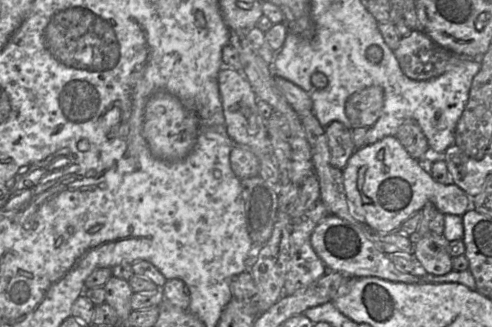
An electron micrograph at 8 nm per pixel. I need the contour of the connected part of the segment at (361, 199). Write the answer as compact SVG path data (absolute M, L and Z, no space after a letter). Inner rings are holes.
M386 136L374 144L356 149L342 171L345 194L354 215L381 233L399 231L401 225L415 213L421 211L427 202L433 203L437 211L444 215L463 216L474 208L472 198L457 185L445 185L435 181L428 168L412 158L396 136Z

